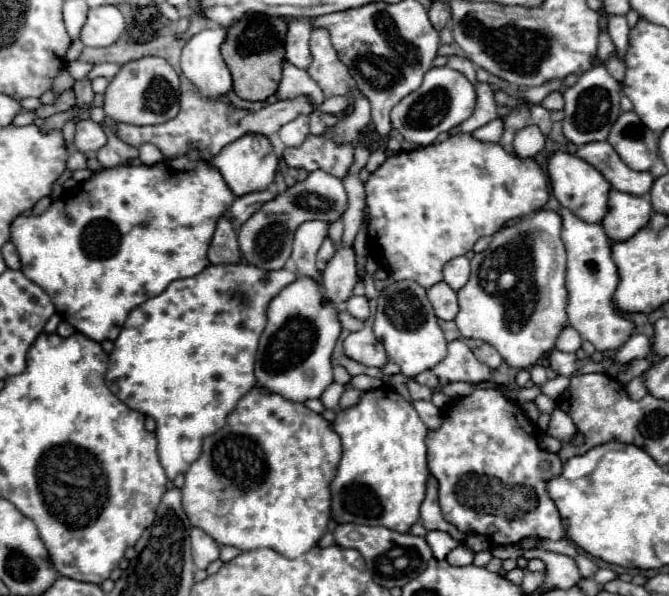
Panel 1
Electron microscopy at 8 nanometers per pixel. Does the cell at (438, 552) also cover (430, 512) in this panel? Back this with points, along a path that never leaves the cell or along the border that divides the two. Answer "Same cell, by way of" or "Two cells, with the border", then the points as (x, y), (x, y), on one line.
Two cells, with the border (430, 531), (440, 530), (443, 532), (448, 532), (457, 542), (460, 543)

